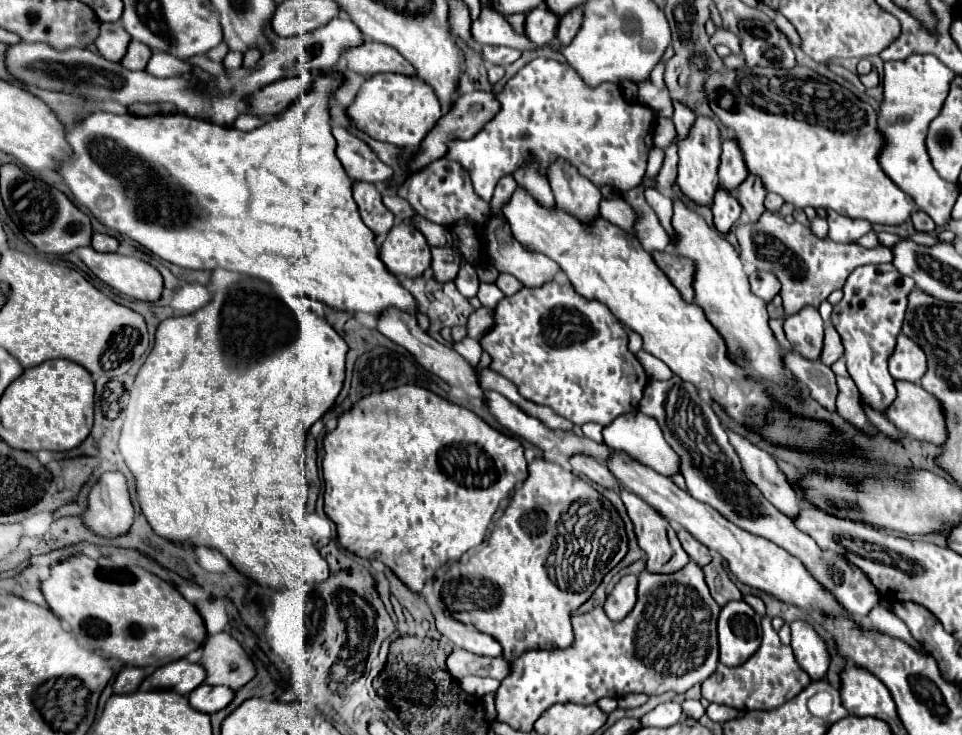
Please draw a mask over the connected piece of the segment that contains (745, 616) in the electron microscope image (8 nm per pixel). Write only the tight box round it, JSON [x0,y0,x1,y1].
[718,602,762,666]

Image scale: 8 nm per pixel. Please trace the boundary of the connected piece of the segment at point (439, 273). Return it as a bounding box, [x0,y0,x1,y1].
[432,248,458,282]

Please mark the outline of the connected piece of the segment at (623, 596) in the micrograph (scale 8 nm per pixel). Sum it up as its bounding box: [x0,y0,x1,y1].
[604,574,638,620]

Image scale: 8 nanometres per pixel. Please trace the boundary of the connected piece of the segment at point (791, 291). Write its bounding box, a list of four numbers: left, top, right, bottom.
[734,212,892,316]

